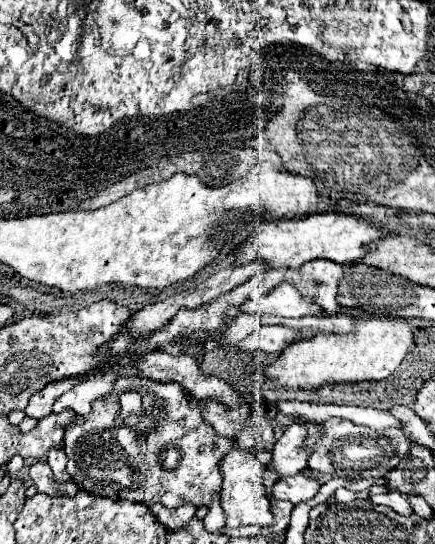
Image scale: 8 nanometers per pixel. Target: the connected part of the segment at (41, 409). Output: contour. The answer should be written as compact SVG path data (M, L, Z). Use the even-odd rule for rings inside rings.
M68 379L68 381L56 381L56 383L48 383L42 391L36 393L36 397L30 399L28 407L26 407L26 415L34 417L34 419L42 419L48 413L52 413L52 403L66 393L68 389L72 389L76 383L80 383L82 379Z

